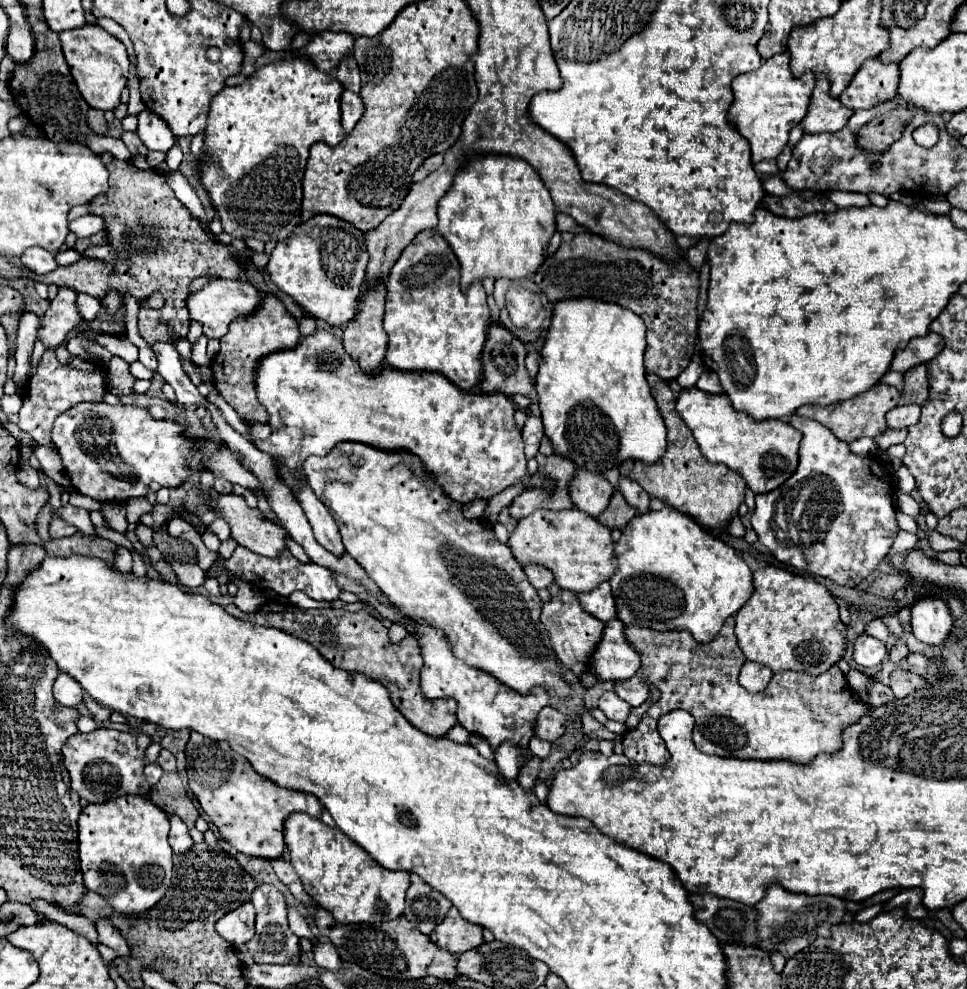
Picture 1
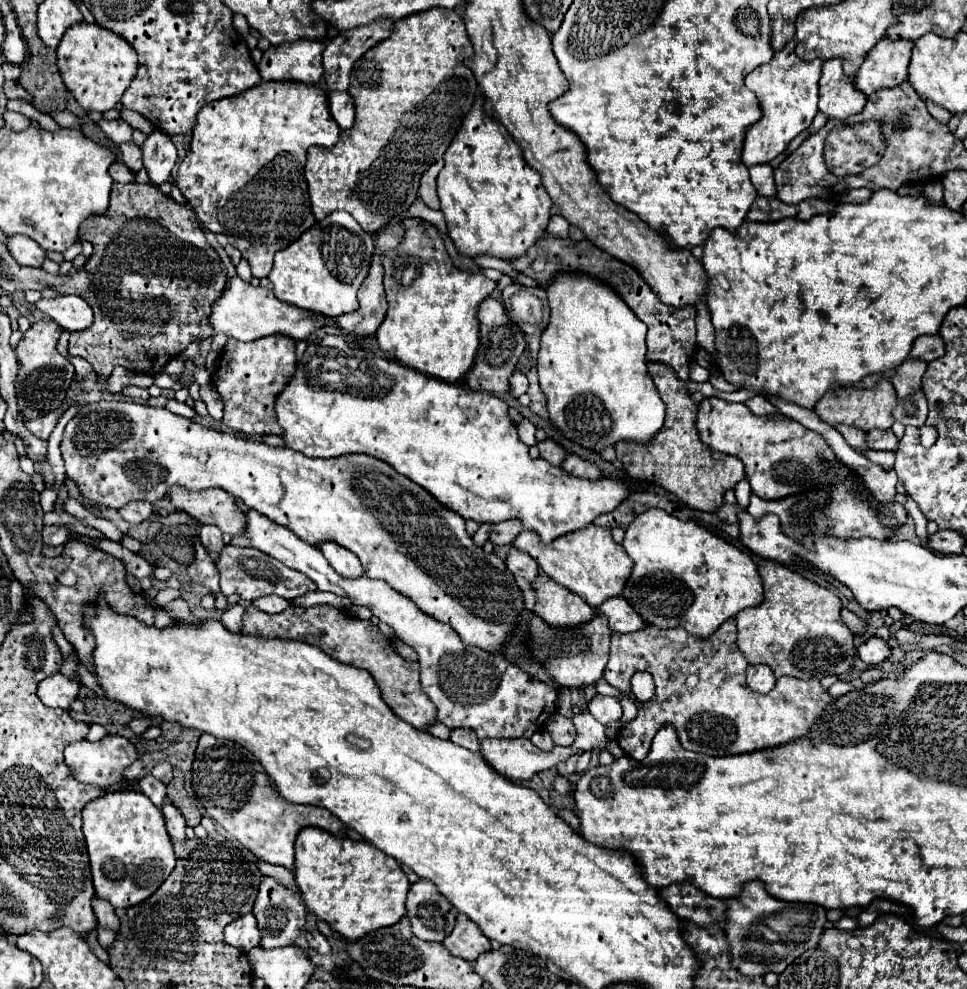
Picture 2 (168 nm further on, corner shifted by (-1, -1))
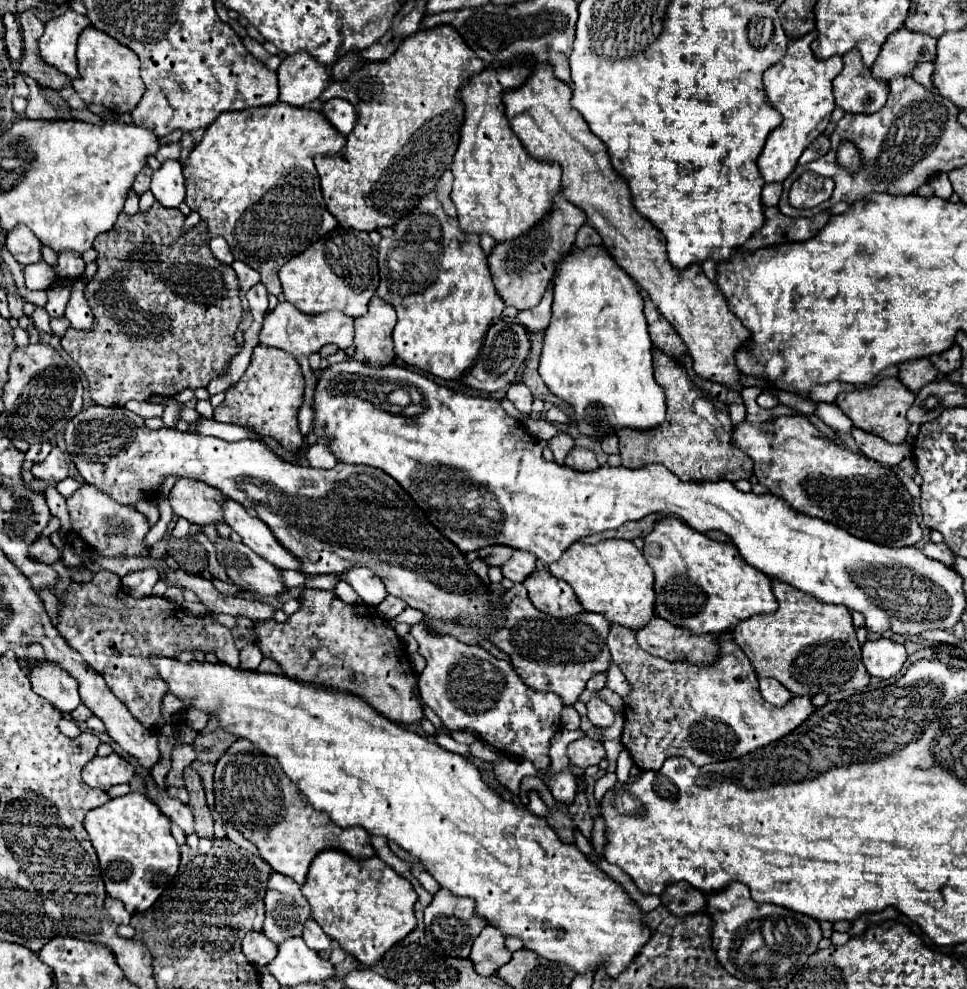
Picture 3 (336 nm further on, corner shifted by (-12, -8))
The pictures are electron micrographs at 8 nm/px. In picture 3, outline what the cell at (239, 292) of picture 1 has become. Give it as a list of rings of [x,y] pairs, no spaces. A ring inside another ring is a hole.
[[[278,302],[278,306],[264,314],[262,330],[260,330],[260,344],[264,346],[276,346],[292,356],[310,356],[318,352],[324,344],[336,344],[340,350],[346,350],[352,346],[352,332],[354,322],[350,316],[344,316],[342,312],[324,312],[324,314],[308,315],[300,312],[288,302]]]

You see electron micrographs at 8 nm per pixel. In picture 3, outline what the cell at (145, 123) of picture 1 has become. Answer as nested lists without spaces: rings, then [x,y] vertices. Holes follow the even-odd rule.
[[[166,160],[158,170],[154,170],[150,190],[166,208],[180,206],[180,202],[184,202],[182,164],[178,160]]]

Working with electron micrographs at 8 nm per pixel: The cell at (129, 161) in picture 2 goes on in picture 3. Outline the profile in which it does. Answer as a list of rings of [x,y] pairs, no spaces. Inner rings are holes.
[[[144,166],[144,168],[140,170],[140,174],[136,176],[132,188],[134,188],[138,194],[142,194],[142,192],[146,192],[146,190],[150,188],[150,174],[152,174],[152,168],[150,168],[150,166]]]

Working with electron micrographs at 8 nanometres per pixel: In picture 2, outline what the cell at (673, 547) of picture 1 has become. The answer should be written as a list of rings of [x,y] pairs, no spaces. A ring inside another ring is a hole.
[[[663,509],[639,515],[625,531],[623,547],[635,561],[623,597],[649,625],[683,627],[697,637],[709,637],[723,621],[763,601],[763,583],[747,553]]]

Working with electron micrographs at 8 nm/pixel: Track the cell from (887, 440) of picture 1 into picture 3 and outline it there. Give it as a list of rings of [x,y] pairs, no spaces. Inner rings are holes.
[[[854,428],[852,430],[852,436],[858,444],[858,448],[872,460],[876,462],[882,462],[882,464],[888,464],[888,466],[896,466],[900,464],[906,456],[912,454],[912,446],[908,442],[902,442],[902,444],[890,444],[886,442],[884,438],[880,436],[874,436],[874,434],[868,434],[864,430],[858,430]]]

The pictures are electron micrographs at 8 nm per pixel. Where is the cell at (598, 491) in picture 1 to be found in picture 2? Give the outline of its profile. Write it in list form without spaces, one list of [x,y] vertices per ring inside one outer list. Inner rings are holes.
[[[567,455],[565,463],[561,463],[561,467],[567,473],[571,473],[575,477],[581,477],[581,479],[597,479],[597,477],[601,477],[599,467],[595,463],[589,463],[589,461],[581,459],[579,455]]]

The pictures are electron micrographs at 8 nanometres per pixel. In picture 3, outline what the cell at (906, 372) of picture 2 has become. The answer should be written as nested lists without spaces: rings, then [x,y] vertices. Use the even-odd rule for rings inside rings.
[[[920,358],[920,360],[912,360],[912,362],[904,362],[900,364],[900,380],[902,384],[918,394],[922,386],[930,384],[932,380],[936,380],[940,376],[940,372],[934,368],[934,364],[928,358]]]

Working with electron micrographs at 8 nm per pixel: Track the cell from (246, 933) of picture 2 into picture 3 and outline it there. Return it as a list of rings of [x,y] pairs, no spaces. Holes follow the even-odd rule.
[[[248,932],[242,940],[242,952],[250,964],[262,968],[276,956],[278,946],[272,940],[268,940],[264,932]]]

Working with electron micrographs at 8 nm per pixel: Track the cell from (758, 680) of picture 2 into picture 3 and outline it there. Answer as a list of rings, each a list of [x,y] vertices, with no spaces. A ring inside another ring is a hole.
[[[760,678],[760,694],[774,706],[784,706],[792,698],[792,694],[776,678]]]

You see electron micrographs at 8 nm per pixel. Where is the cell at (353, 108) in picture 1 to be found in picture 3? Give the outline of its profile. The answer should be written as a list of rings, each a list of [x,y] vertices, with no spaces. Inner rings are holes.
[[[332,98],[332,100],[328,100],[324,104],[324,110],[322,112],[332,122],[332,126],[340,134],[344,134],[344,136],[348,136],[354,130],[354,126],[356,126],[356,110],[344,98]]]

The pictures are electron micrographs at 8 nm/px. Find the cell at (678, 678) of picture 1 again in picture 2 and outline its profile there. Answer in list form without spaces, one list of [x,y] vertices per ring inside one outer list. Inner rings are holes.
[[[727,619],[711,637],[701,639],[691,633],[687,633],[681,627],[675,629],[659,629],[651,627],[641,629],[637,633],[611,633],[611,653],[609,653],[609,663],[605,669],[605,681],[633,697],[631,693],[631,675],[637,671],[647,671],[655,679],[655,695],[651,697],[649,703],[643,703],[637,711],[637,717],[629,723],[625,723],[619,733],[617,733],[617,743],[629,755],[631,759],[645,759],[651,741],[655,733],[665,727],[673,725],[677,731],[677,737],[681,739],[681,747],[695,751],[695,753],[705,753],[705,755],[739,755],[739,753],[749,753],[773,745],[781,745],[785,741],[793,741],[799,737],[805,737],[807,729],[819,719],[821,711],[825,705],[833,701],[833,697],[827,693],[827,689],[821,687],[817,679],[803,681],[803,679],[793,679],[793,677],[781,677],[777,679],[777,685],[771,693],[759,695],[751,691],[746,683],[746,669],[748,662],[741,655],[737,643],[735,643],[735,619]]]

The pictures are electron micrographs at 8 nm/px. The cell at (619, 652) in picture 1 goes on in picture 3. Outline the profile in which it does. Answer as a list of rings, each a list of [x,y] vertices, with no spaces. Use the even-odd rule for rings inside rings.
[[[514,584],[504,596],[504,604],[504,624],[490,636],[490,640],[512,658],[512,666],[516,666],[516,672],[530,688],[554,692],[564,704],[574,704],[594,674],[608,672],[612,656],[606,644],[610,632],[606,616],[592,612],[574,618],[546,616],[534,608],[524,584]]]

